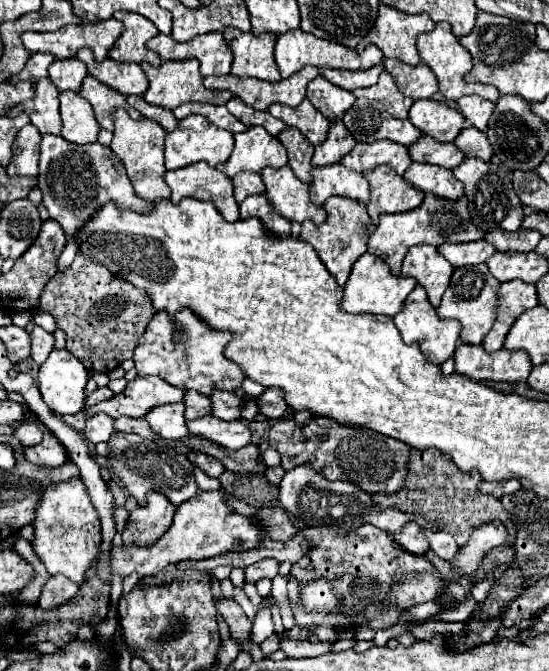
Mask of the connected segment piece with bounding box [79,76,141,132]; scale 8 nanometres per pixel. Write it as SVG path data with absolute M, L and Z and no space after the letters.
M87 76L87 78L83 80L83 86L81 86L79 94L81 94L85 100L91 102L99 126L105 128L105 130L109 130L109 132L113 132L113 114L115 114L115 110L119 110L119 108L127 110L127 114L129 114L133 120L135 120L135 118L137 118L137 120L141 118L141 114L127 104L125 96L121 96L119 92L115 92L115 90L111 90L109 86L101 84L101 82L95 80L93 76Z

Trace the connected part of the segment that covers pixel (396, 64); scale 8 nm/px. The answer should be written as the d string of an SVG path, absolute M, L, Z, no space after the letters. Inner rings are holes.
M387 58L383 66L393 76L399 92L403 92L413 100L429 100L437 92L437 86L439 86L437 78L425 64L407 66L399 60Z

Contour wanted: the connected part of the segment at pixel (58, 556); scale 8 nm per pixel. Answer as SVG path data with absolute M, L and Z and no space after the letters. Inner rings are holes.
M65 480L63 484L47 488L39 500L39 508L35 508L35 520L31 524L35 530L31 546L45 564L47 572L83 582L91 562L97 556L97 544L101 540L101 520L83 480Z

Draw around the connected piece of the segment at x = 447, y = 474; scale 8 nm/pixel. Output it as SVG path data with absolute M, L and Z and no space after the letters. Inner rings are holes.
M427 448L427 450L411 450L409 456L409 478L405 482L405 486L401 488L401 492L393 494L393 496L373 496L375 502L379 502L381 508L393 506L401 512L415 512L421 514L423 518L427 518L429 522L437 524L439 530L449 532L455 542L467 544L467 538L471 538L471 532L475 528L479 528L479 524L491 522L491 520L501 520L507 528L509 528L508 546L513 546L516 535L516 528L513 522L509 522L509 514L503 508L503 504L495 498L495 496L487 496L483 492L479 492L479 482L483 478L479 476L479 472L461 472L459 468L455 468L455 464L443 456L441 452Z

